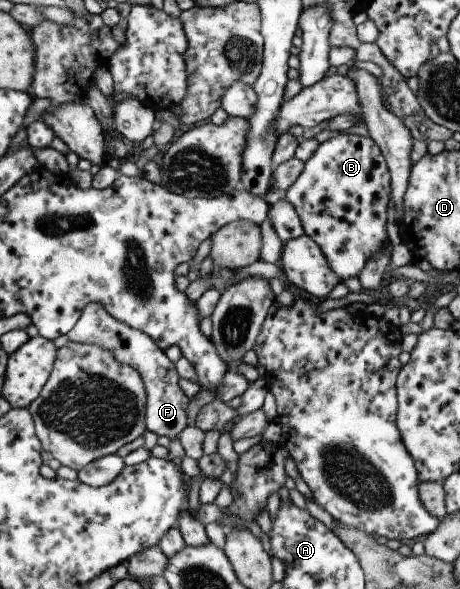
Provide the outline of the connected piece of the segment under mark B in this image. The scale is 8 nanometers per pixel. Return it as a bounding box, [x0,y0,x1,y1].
[283,133,391,282]

